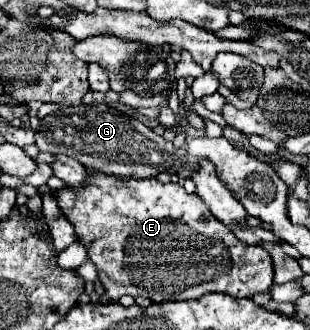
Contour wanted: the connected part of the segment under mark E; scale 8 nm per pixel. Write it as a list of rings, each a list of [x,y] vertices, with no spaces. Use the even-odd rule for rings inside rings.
[[[88,170],[90,186],[64,188],[58,192],[58,206],[74,226],[78,240],[84,244],[88,258],[96,264],[98,278],[110,300],[120,296],[146,296],[152,302],[190,300],[206,292],[226,292],[238,298],[250,298],[274,286],[272,258],[262,246],[246,246],[236,240],[222,222],[218,222],[198,194],[188,194],[180,184],[160,184],[156,178],[126,182],[114,176],[102,176]]]

